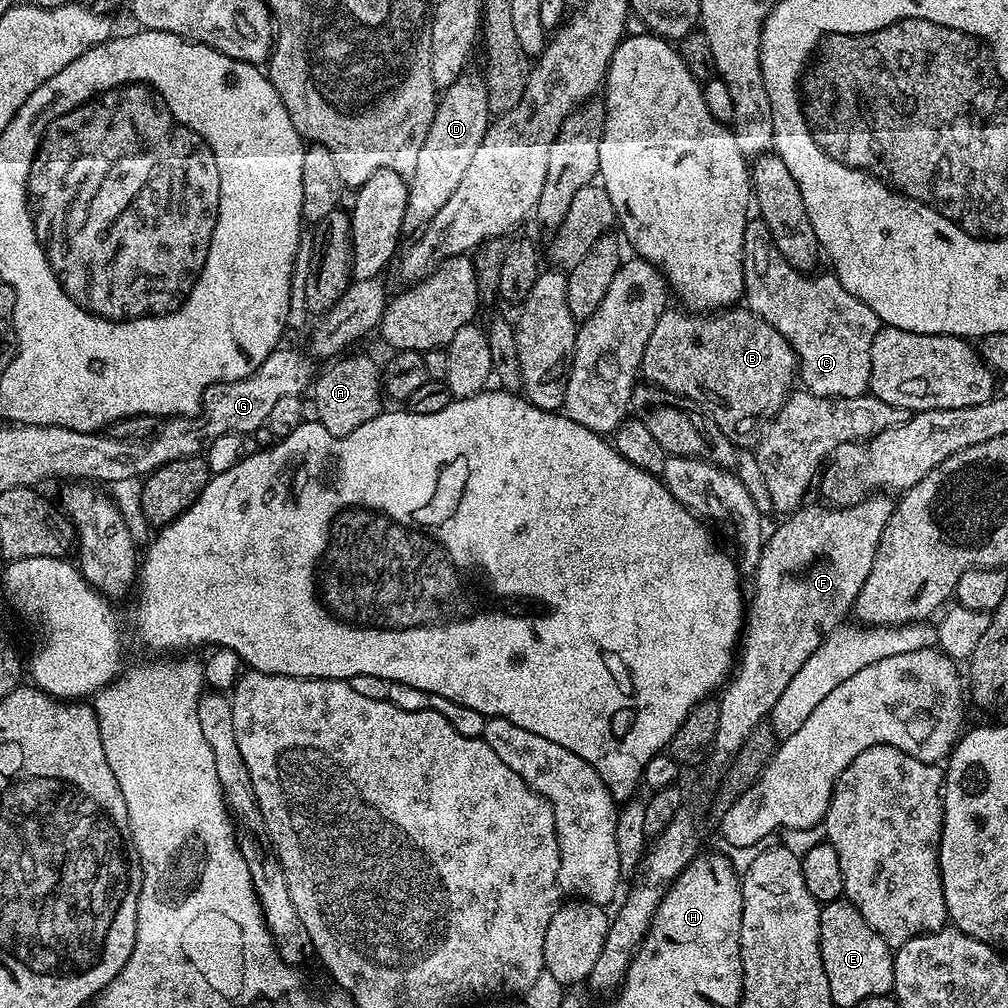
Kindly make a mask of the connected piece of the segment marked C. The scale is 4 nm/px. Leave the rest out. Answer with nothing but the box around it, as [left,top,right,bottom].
[743,219,882,396]

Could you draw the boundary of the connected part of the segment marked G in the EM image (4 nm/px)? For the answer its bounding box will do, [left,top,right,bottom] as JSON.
[84,347,314,486]

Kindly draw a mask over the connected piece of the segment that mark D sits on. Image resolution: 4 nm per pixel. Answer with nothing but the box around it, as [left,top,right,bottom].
[404,75,489,233]

